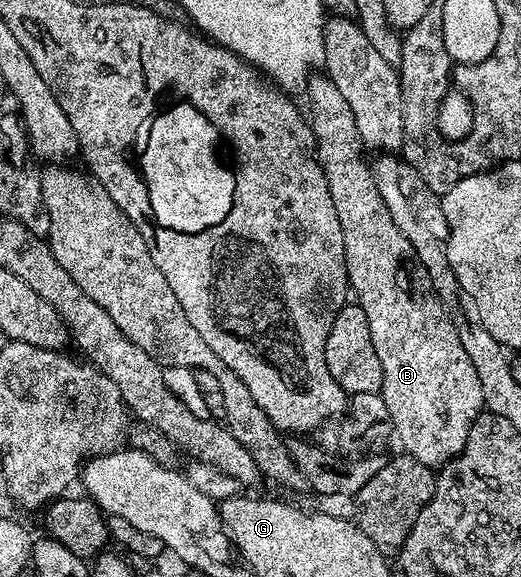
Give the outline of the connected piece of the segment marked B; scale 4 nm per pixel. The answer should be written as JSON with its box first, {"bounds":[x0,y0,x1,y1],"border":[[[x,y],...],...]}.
{"bounds":[304,74,484,470],"border":[[[314,74],[306,83],[304,99],[306,99],[304,115],[309,120],[310,129],[314,135],[314,150],[318,157],[318,164],[324,170],[324,178],[328,182],[328,194],[332,194],[332,206],[336,206],[336,218],[340,218],[340,230],[344,230],[344,258],[346,259],[348,288],[353,295],[354,292],[358,295],[355,296],[357,304],[362,307],[364,314],[368,314],[368,330],[372,330],[372,346],[376,346],[376,358],[380,358],[380,366],[382,367],[380,395],[384,398],[384,406],[388,406],[389,425],[396,440],[398,436],[399,442],[402,443],[401,451],[405,455],[416,458],[435,470],[441,469],[442,465],[456,459],[462,453],[468,438],[468,430],[472,430],[476,418],[482,415],[484,411],[480,378],[476,378],[476,369],[473,368],[472,361],[469,360],[464,346],[460,346],[460,334],[456,334],[456,326],[446,312],[446,307],[438,301],[438,295],[430,289],[429,283],[416,271],[414,251],[408,242],[408,238],[404,238],[404,234],[400,234],[400,229],[396,227],[396,222],[392,222],[392,214],[388,214],[388,206],[384,206],[384,198],[380,198],[380,190],[374,181],[374,169],[368,163],[368,160],[366,164],[365,158],[362,157],[364,145],[360,138],[360,130],[356,130],[356,117],[353,116],[348,102],[344,102],[344,94],[340,94],[340,90],[336,90],[336,86],[330,81],[329,76]]]}

